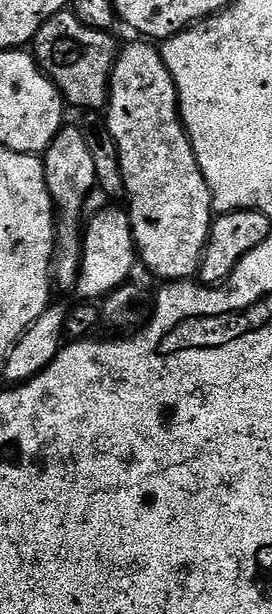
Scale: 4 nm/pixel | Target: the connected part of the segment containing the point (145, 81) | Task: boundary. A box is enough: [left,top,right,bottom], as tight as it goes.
[107,41,213,281]

